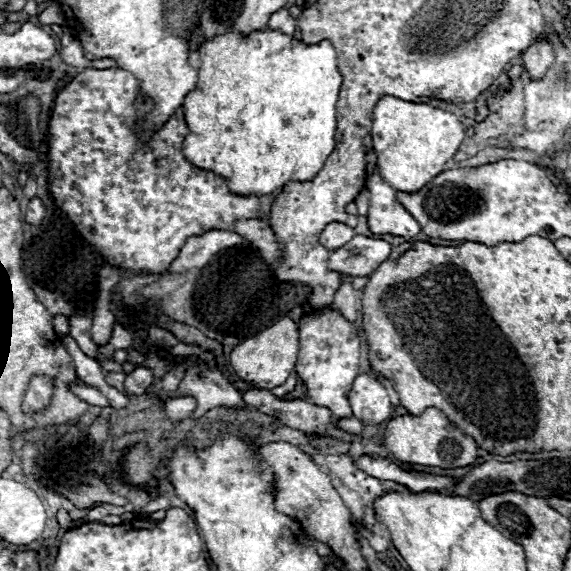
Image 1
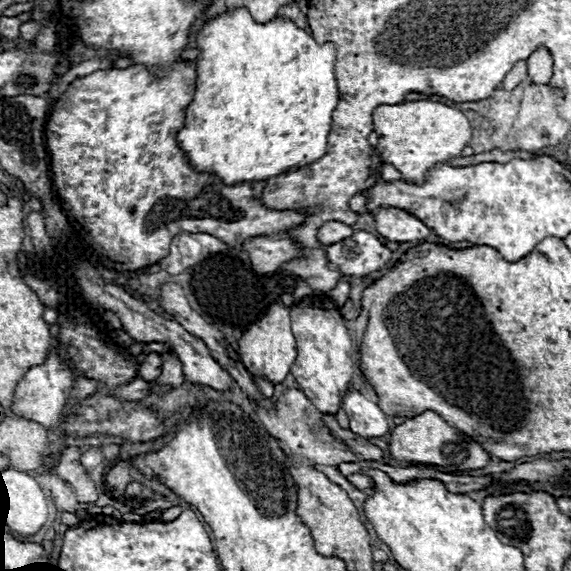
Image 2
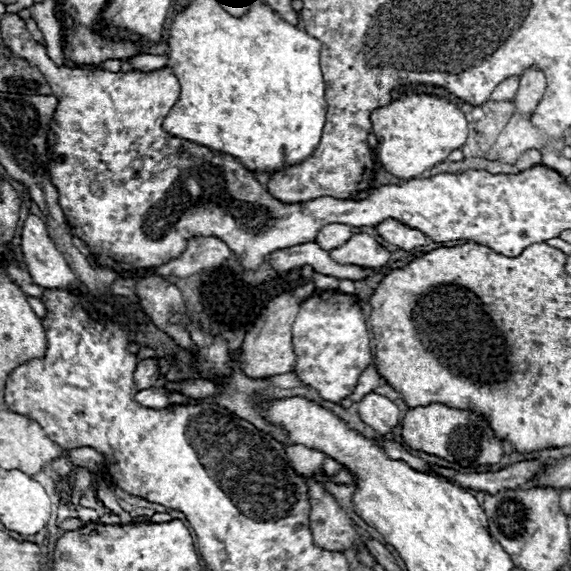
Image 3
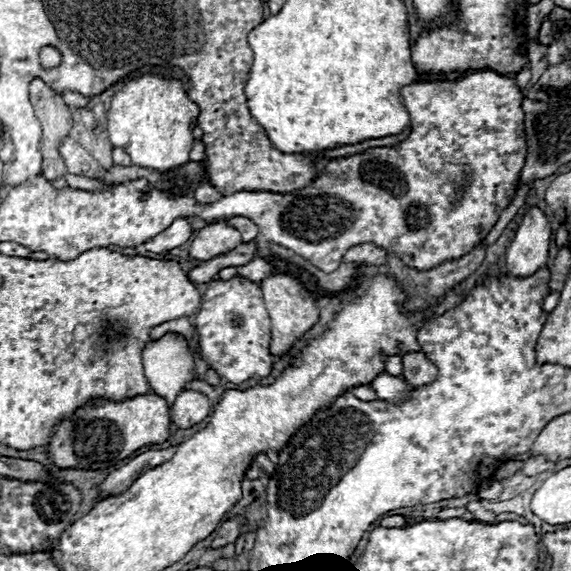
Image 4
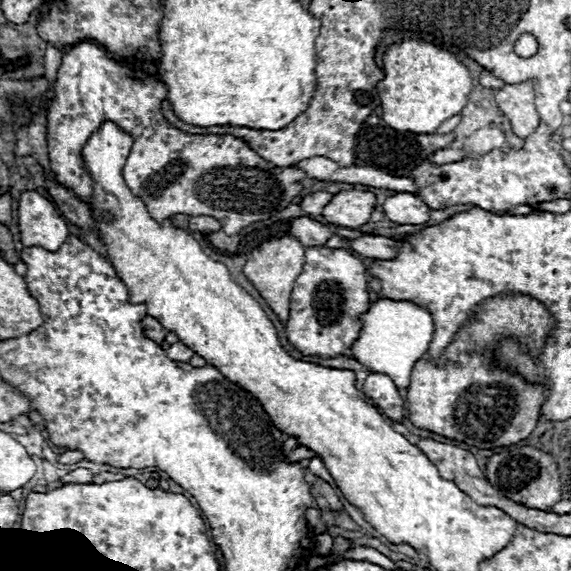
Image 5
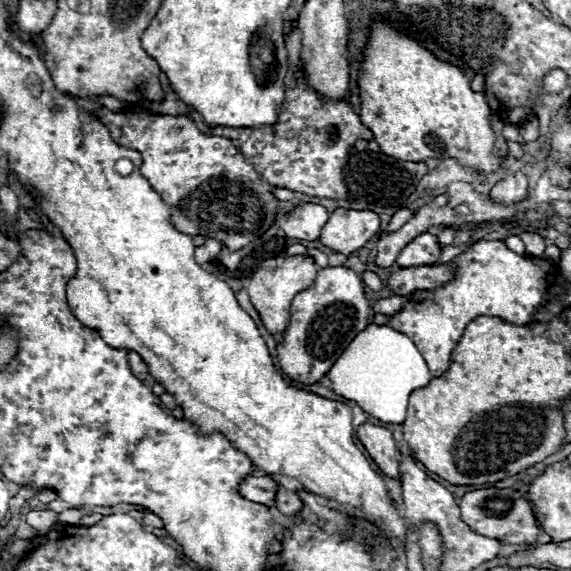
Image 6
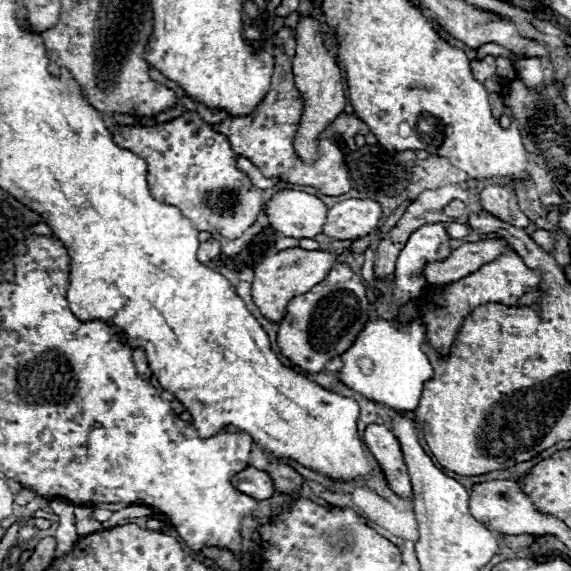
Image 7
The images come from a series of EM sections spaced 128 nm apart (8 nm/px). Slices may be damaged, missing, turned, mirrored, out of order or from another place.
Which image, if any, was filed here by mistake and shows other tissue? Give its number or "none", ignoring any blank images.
none

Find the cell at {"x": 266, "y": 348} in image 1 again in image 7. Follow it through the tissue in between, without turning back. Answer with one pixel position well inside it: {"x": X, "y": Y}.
{"x": 292, "y": 272}

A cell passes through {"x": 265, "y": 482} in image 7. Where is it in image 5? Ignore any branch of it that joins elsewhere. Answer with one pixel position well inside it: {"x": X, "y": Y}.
{"x": 294, "y": 454}

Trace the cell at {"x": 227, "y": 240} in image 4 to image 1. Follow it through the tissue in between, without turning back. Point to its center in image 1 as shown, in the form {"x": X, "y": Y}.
{"x": 362, "y": 256}

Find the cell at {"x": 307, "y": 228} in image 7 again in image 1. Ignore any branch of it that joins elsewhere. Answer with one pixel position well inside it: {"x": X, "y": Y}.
{"x": 336, "y": 234}

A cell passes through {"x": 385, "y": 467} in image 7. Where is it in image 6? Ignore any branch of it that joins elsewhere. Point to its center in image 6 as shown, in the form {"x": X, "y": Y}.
{"x": 377, "y": 441}

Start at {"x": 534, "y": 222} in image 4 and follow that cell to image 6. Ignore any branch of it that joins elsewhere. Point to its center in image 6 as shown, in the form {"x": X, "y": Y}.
{"x": 2, "y": 253}

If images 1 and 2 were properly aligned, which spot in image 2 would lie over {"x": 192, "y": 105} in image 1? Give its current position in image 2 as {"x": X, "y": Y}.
{"x": 200, "y": 102}

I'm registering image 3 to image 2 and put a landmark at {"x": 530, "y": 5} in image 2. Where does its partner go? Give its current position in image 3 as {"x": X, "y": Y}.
{"x": 527, "y": 5}

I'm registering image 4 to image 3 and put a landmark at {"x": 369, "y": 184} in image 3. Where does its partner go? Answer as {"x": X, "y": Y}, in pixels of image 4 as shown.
{"x": 202, "y": 181}

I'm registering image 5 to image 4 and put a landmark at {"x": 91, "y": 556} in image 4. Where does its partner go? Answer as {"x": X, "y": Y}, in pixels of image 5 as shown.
{"x": 475, "y": 533}

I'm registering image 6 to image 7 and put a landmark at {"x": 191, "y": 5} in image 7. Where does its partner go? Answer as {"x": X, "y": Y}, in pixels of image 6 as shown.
{"x": 197, "y": 5}

